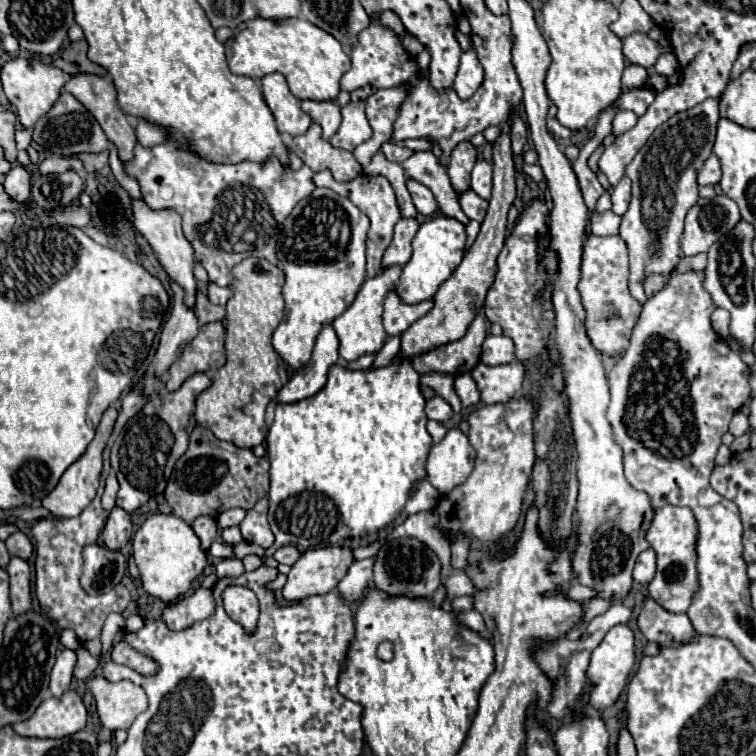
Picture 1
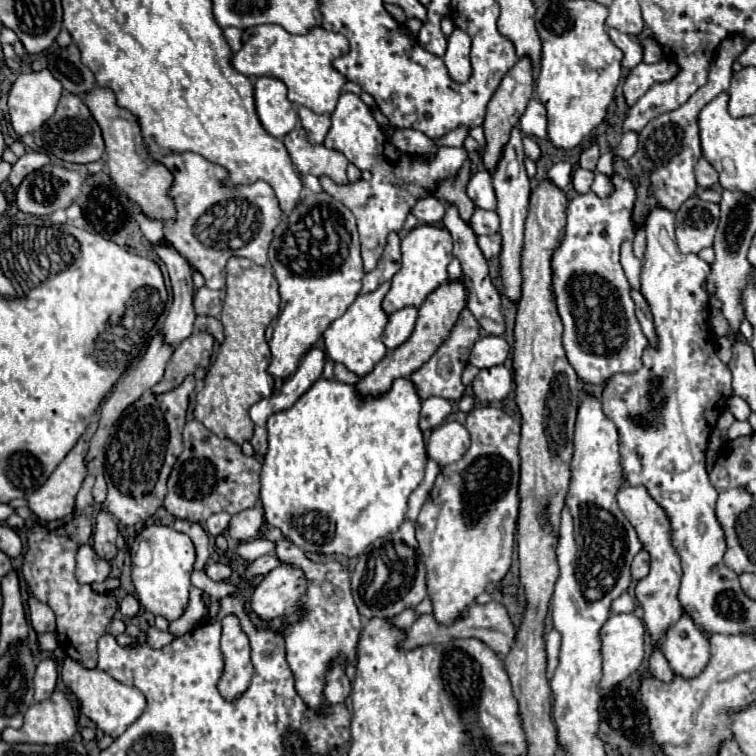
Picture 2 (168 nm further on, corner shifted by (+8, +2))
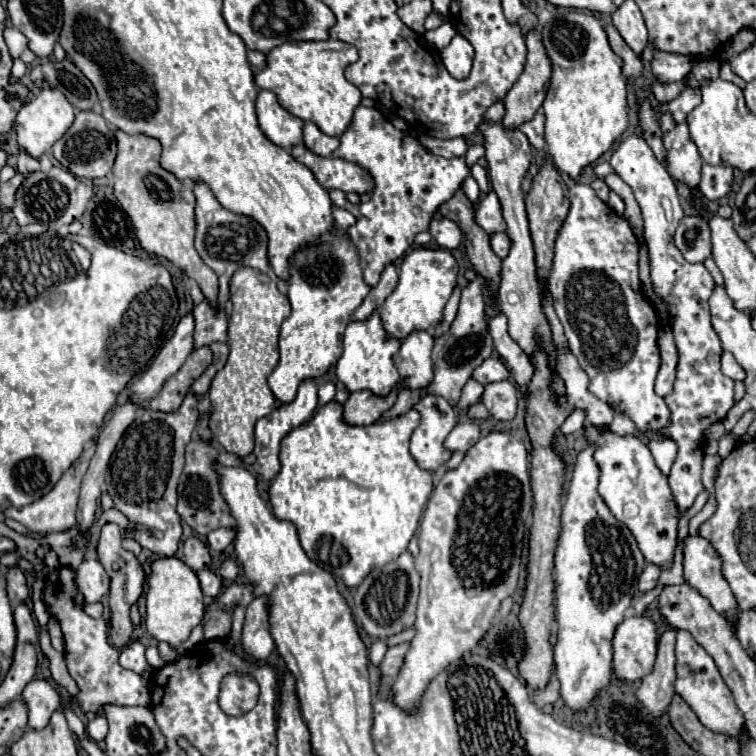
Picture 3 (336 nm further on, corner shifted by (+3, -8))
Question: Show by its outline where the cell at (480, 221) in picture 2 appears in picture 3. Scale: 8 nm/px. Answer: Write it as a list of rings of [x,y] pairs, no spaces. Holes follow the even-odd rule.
[[[498,232],[498,234],[494,234],[492,238],[492,250],[500,256],[500,258],[504,258],[504,256],[508,256],[508,252],[510,252],[510,238],[504,234],[504,232]]]

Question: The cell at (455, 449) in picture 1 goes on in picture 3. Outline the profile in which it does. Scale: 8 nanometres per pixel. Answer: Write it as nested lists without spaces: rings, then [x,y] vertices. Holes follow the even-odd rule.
[[[460,422],[446,438],[448,450],[468,450],[480,438],[480,426],[476,422]]]

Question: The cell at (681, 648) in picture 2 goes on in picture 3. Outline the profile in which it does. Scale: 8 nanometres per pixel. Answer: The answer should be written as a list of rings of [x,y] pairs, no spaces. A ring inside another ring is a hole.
[[[678,630],[676,632],[676,680],[674,680],[674,690],[676,694],[680,694],[688,706],[696,712],[696,716],[700,718],[700,722],[714,730],[714,732],[722,732],[728,736],[738,738],[738,734],[744,730],[744,716],[742,712],[736,708],[734,696],[730,692],[730,688],[724,684],[714,658],[694,640],[694,636],[690,632]]]

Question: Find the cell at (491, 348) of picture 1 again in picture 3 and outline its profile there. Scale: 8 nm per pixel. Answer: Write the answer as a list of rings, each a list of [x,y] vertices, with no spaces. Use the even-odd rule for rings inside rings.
[[[488,358],[474,370],[474,380],[480,382],[482,386],[506,380],[508,376],[510,376],[510,372],[508,372],[506,364],[502,360],[498,360],[498,358]]]

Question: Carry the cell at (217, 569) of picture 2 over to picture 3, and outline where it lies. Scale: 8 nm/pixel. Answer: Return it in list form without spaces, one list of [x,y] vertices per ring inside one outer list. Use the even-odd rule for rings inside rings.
[[[198,570],[196,576],[200,580],[200,586],[202,586],[202,592],[206,598],[216,598],[220,594],[222,580],[212,570]]]

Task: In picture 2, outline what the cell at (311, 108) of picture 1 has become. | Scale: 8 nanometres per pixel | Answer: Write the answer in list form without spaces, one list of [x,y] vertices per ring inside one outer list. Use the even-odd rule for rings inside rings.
[[[299,106],[299,118],[301,118],[301,126],[307,132],[307,138],[311,144],[323,144],[325,134],[329,132],[331,126],[331,118],[329,114],[317,114],[305,106]]]

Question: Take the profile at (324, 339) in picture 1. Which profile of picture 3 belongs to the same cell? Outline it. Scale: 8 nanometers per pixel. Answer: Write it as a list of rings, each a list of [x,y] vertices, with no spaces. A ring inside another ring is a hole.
[[[308,380],[304,384],[300,384],[298,388],[298,396],[294,402],[290,404],[282,404],[280,408],[272,410],[268,416],[260,418],[256,422],[256,448],[254,448],[254,454],[256,454],[256,464],[254,464],[254,470],[258,472],[258,476],[266,482],[270,482],[278,472],[280,472],[280,460],[278,460],[278,452],[280,452],[280,440],[292,430],[292,428],[298,428],[300,424],[306,424],[308,420],[312,420],[314,412],[316,412],[316,406],[318,406],[318,396],[316,396],[316,382],[314,380]]]

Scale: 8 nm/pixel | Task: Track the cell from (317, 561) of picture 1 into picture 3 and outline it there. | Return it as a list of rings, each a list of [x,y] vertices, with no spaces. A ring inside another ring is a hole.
[[[262,596],[254,598],[246,608],[242,628],[242,650],[256,662],[264,662],[274,650],[274,640],[268,628],[268,606]]]

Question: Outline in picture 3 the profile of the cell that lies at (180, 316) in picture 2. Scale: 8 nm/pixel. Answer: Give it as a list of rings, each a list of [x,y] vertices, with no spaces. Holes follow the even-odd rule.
[[[188,314],[180,320],[174,336],[162,346],[160,354],[154,358],[152,366],[130,386],[130,402],[136,406],[148,406],[152,398],[158,396],[160,388],[168,378],[172,378],[180,366],[186,362],[188,354],[194,350],[194,318]]]

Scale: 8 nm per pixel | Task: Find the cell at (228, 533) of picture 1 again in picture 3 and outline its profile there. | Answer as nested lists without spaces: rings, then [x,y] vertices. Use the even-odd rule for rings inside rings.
[[[224,560],[224,564],[222,564],[222,566],[220,566],[220,570],[218,570],[220,578],[230,580],[230,582],[238,576],[238,572],[240,572],[240,568],[238,568],[238,564],[236,564],[234,560]]]

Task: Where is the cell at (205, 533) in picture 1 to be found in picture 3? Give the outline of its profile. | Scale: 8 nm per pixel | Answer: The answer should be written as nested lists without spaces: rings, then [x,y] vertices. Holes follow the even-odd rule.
[[[190,536],[186,542],[184,542],[184,562],[192,568],[195,572],[210,566],[211,556],[208,552],[208,546],[202,544],[198,538]]]

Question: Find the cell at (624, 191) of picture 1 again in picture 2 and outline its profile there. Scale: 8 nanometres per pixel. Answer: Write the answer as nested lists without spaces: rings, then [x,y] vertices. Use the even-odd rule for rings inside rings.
[[[613,176],[613,194],[607,198],[597,198],[593,192],[577,194],[567,208],[567,226],[565,236],[553,254],[553,286],[555,286],[555,300],[557,310],[563,320],[563,346],[567,350],[567,358],[575,368],[577,376],[583,382],[599,384],[605,382],[615,372],[633,372],[641,368],[641,352],[647,346],[647,338],[639,328],[635,318],[635,304],[629,296],[629,282],[623,274],[619,264],[619,246],[625,238],[635,236],[635,228],[631,222],[635,190],[633,186],[623,180],[621,176]]]

